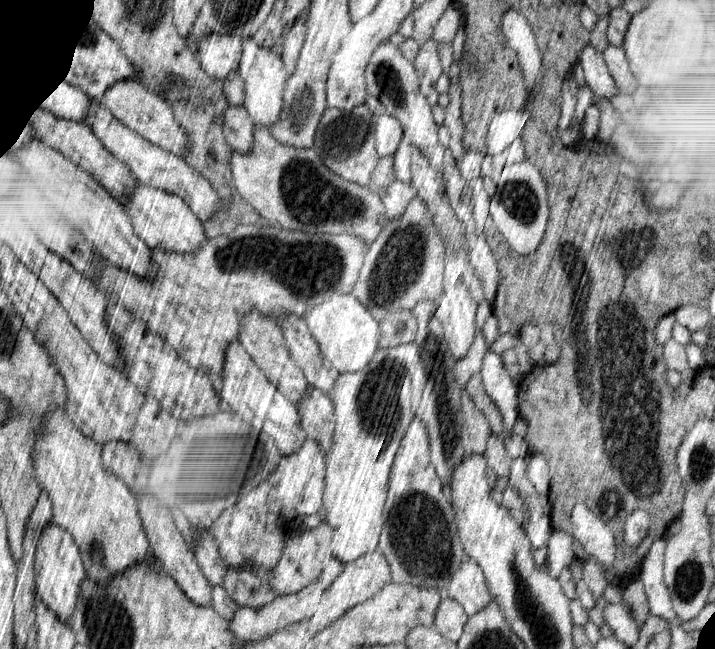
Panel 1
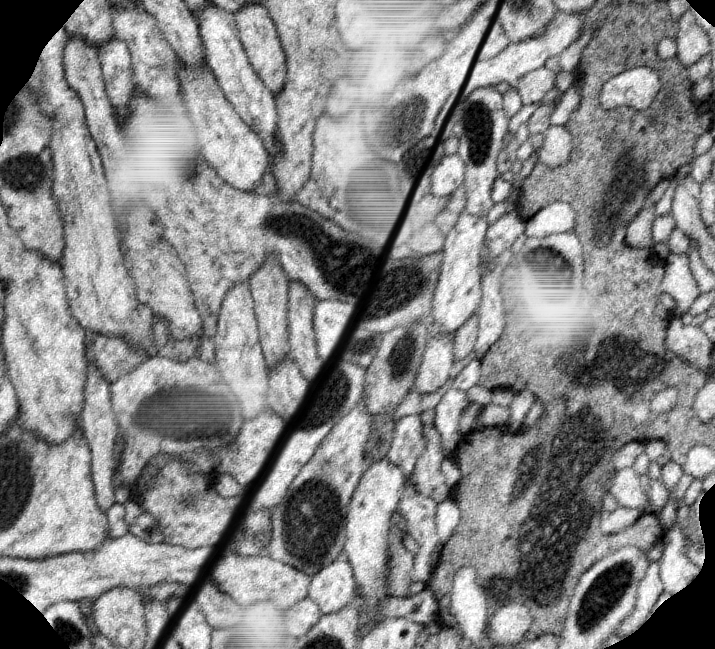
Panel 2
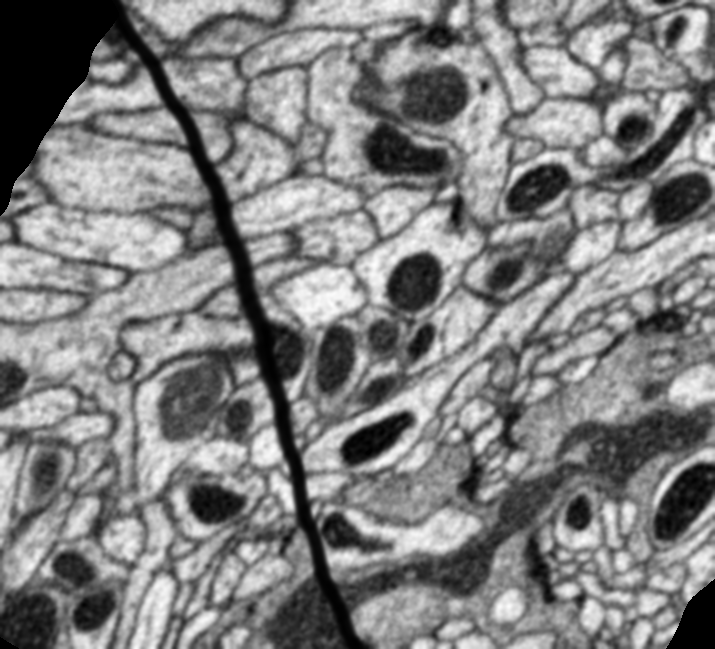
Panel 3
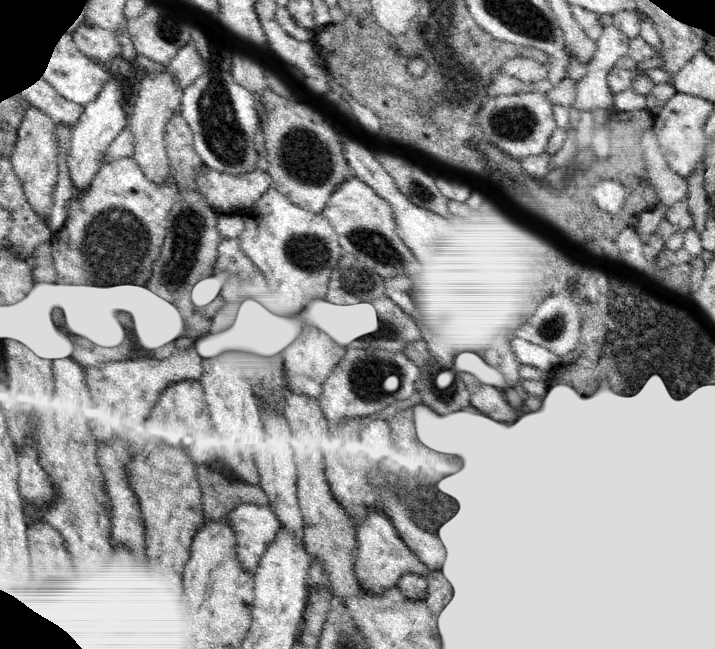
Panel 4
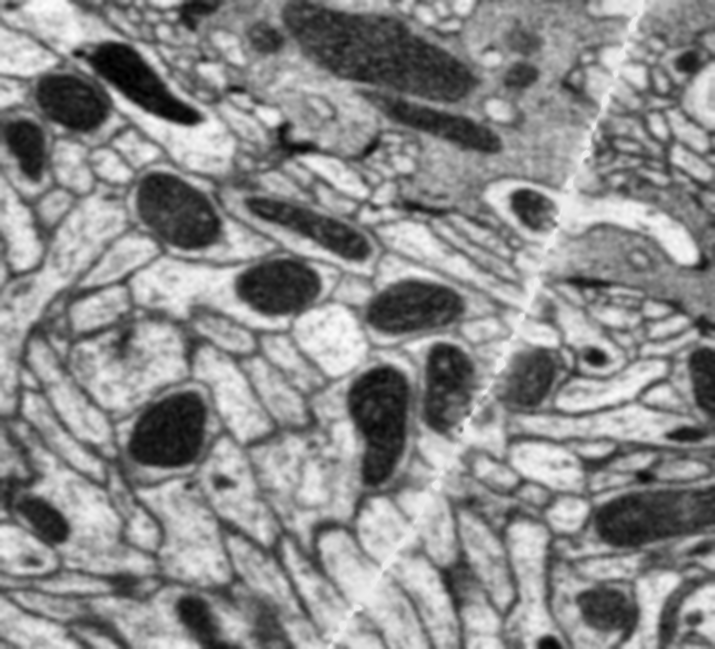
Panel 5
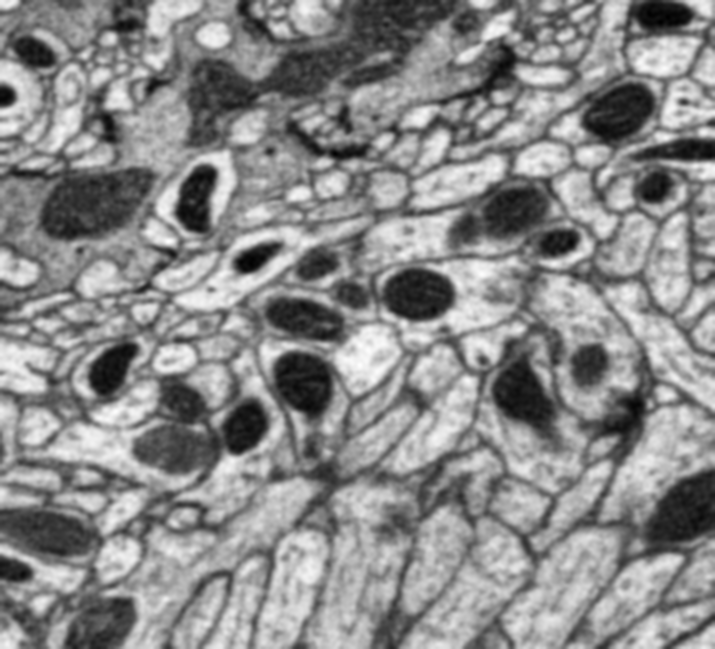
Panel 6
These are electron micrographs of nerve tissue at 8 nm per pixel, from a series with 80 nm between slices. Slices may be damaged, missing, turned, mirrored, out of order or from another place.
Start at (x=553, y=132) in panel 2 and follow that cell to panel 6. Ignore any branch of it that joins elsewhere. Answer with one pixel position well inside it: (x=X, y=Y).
(x=101, y=278)

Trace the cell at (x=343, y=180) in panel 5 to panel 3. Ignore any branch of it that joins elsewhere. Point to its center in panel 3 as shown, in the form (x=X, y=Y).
(x=477, y=412)

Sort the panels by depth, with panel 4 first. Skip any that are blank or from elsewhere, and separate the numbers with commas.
4, 3, 6, 2, 1, 5

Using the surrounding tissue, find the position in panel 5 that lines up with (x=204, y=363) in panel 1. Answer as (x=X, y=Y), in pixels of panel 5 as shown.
(x=263, y=470)

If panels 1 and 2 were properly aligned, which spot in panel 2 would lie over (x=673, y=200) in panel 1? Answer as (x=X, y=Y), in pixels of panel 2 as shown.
(x=697, y=346)

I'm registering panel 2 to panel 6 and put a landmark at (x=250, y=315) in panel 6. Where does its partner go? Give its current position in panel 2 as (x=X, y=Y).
(x=420, y=261)

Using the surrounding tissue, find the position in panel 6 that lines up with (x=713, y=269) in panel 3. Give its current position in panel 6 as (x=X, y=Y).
(x=572, y=50)

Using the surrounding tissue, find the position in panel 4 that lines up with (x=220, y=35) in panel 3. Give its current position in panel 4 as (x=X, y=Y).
(x=67, y=449)

